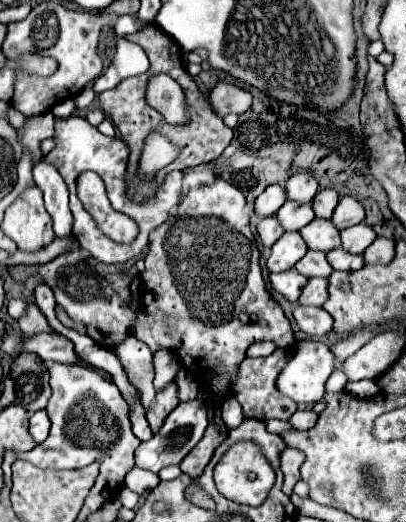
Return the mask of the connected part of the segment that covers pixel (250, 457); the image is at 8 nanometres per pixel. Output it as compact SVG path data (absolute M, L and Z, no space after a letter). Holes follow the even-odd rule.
M243 440L243 442L233 444L221 456L221 460L215 466L215 484L217 484L217 490L223 496L227 496L229 500L237 500L239 504L259 506L267 498L273 482L275 482L275 470L271 468L269 460L261 454L261 448L257 448L257 444L251 442L251 440ZM249 472L255 474L255 480L247 480Z

